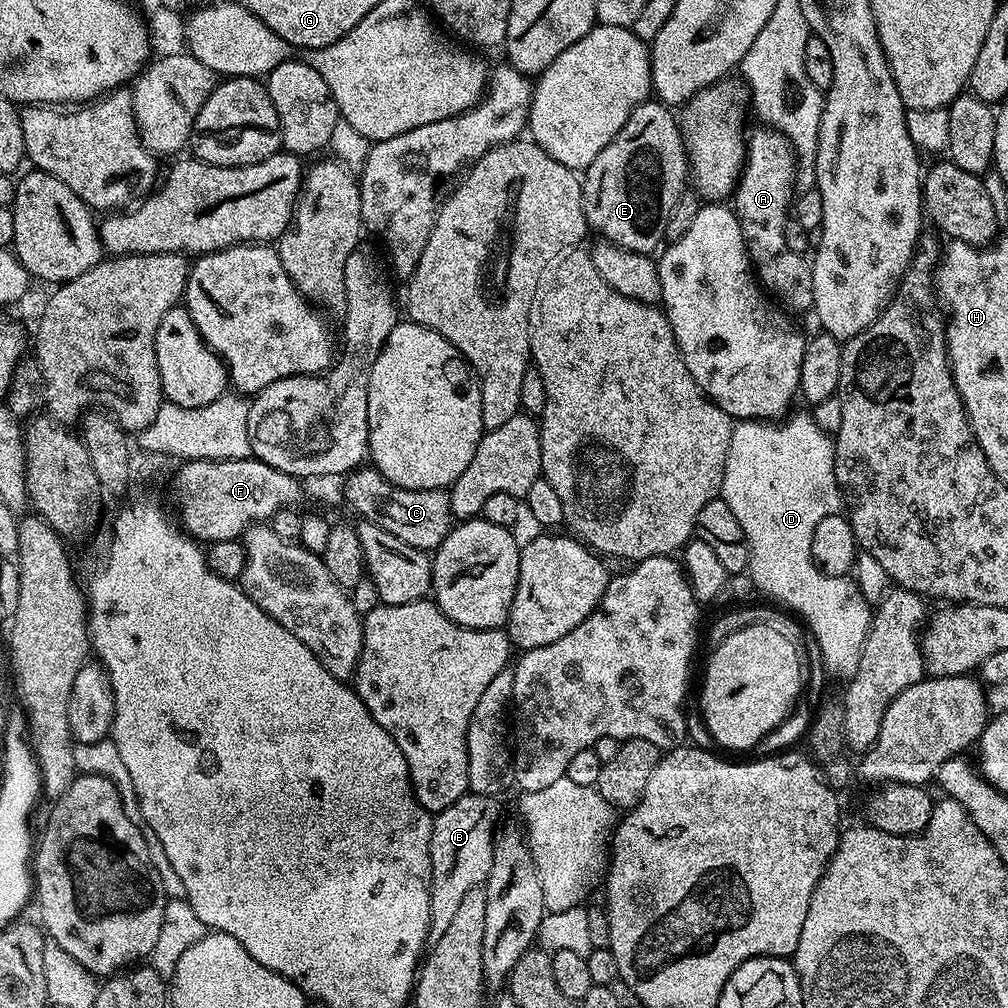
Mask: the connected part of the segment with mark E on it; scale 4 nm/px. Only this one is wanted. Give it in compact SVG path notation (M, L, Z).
M656 98L639 104L606 150L583 173L584 213L589 229L600 232L596 234L617 248L652 254L665 243L666 218L685 192L690 176L684 134L672 112L669 105Z

